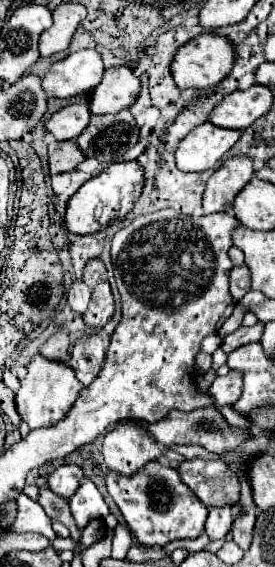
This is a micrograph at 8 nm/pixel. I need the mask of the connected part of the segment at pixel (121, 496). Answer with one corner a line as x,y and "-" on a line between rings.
148,462
134,476
120,476
108,472
106,488
116,506
120,508
128,528
136,534
144,546
164,546
166,542
178,538
198,538
204,532
204,522
208,516
208,506
204,506
196,494
184,486
178,472
160,462

